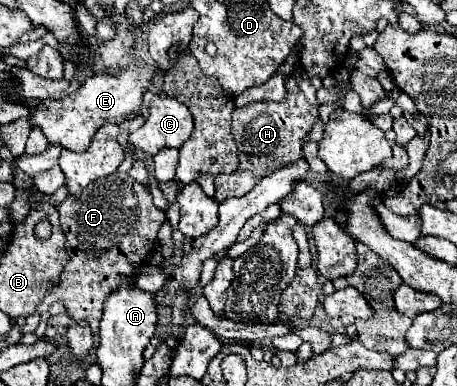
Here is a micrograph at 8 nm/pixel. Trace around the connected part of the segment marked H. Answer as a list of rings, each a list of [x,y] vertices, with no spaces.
[[[294,76],[286,80],[286,92],[286,98],[280,102],[256,102],[252,106],[244,106],[244,110],[234,110],[232,136],[238,146],[240,166],[234,174],[214,178],[218,202],[248,194],[264,176],[272,174],[280,166],[286,166],[288,162],[296,162],[294,158],[302,154],[300,138],[314,126],[316,106],[306,100]]]

